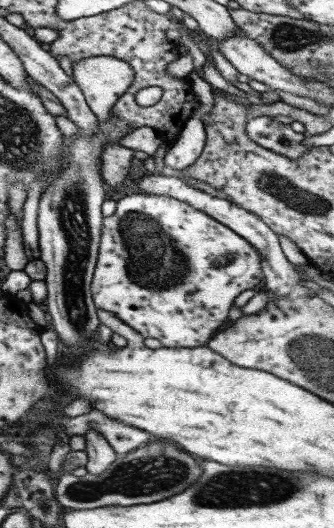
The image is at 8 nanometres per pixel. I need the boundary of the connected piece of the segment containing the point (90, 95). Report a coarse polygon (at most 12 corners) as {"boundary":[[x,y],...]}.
{"boundary":[[98,55],[68,63],[99,121],[133,83],[131,64]]}

